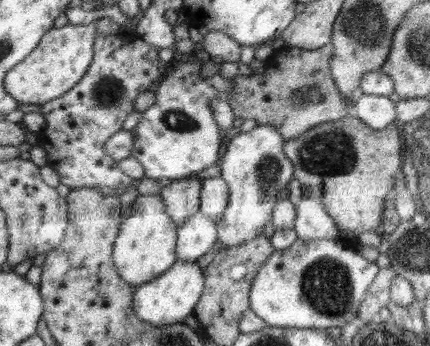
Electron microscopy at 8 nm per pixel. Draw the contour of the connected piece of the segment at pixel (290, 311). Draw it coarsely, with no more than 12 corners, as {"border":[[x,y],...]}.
{"border":[[337,239],[274,250],[250,310],[280,328],[343,327],[378,273]]}

